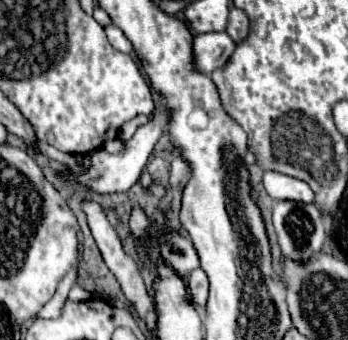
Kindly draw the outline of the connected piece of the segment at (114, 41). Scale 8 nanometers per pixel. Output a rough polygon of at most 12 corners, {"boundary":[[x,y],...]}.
{"boundary":[[106,29],[108,41],[122,53],[132,53],[132,45],[118,33],[118,29]]}

